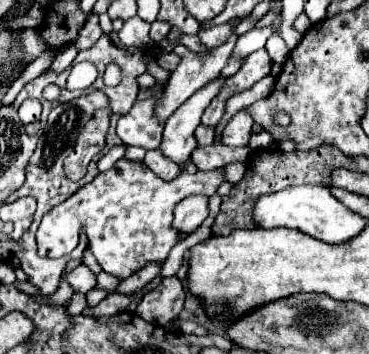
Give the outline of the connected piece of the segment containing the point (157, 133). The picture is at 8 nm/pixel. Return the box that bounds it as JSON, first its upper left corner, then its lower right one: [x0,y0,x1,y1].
[117,89,163,149]

